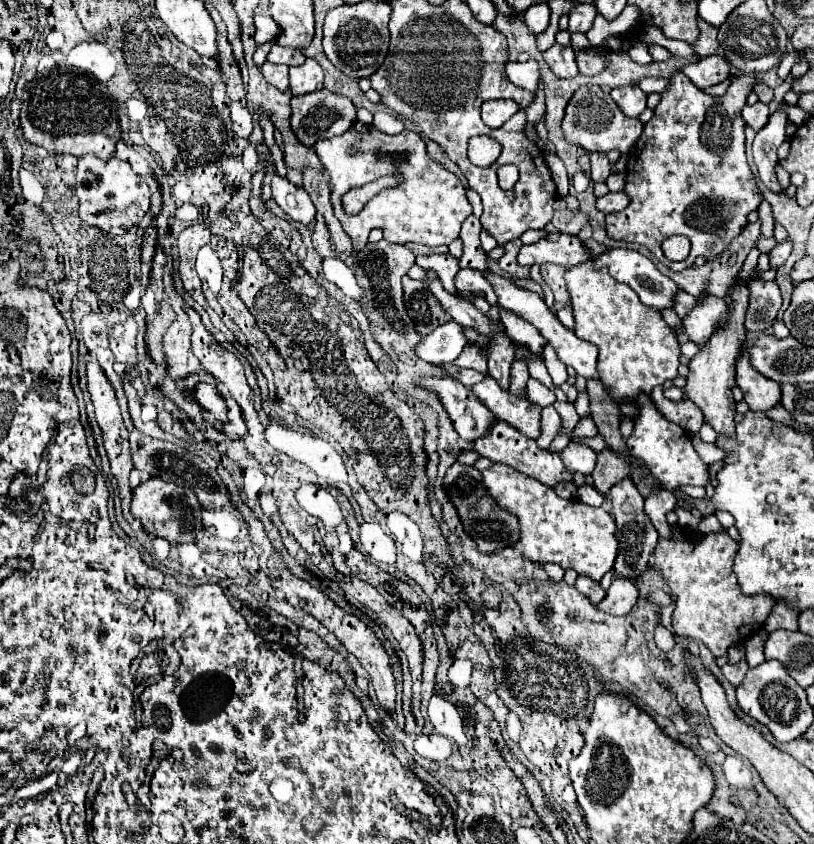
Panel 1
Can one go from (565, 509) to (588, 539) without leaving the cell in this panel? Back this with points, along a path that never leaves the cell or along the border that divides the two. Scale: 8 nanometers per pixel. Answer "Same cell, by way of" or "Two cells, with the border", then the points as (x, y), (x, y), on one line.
Same cell, by way of (576, 527)

